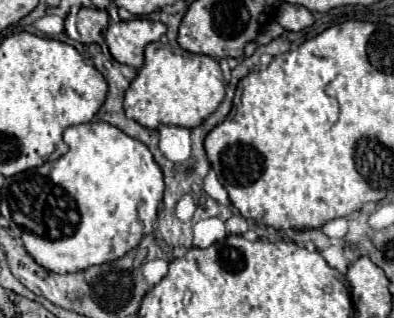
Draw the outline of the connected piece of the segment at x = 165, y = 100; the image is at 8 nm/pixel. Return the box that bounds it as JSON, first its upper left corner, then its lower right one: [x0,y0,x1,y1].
[123,41,223,129]

